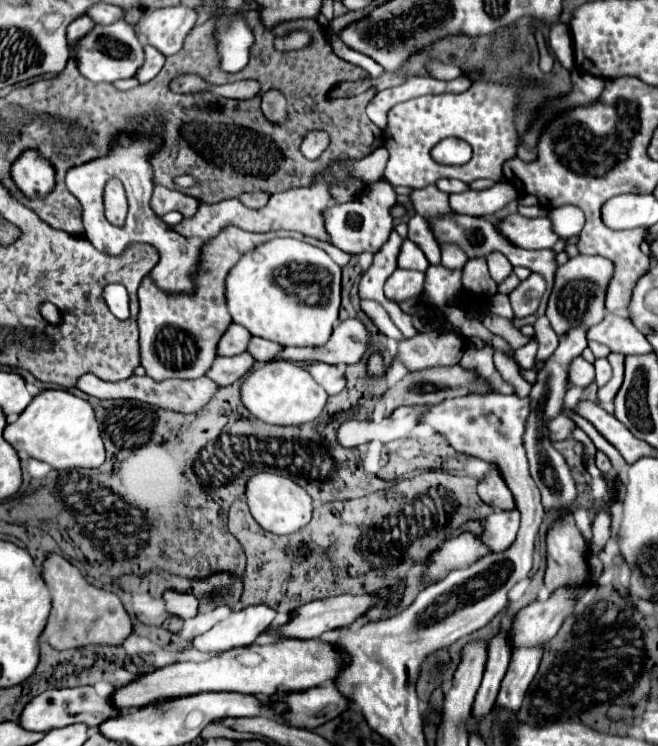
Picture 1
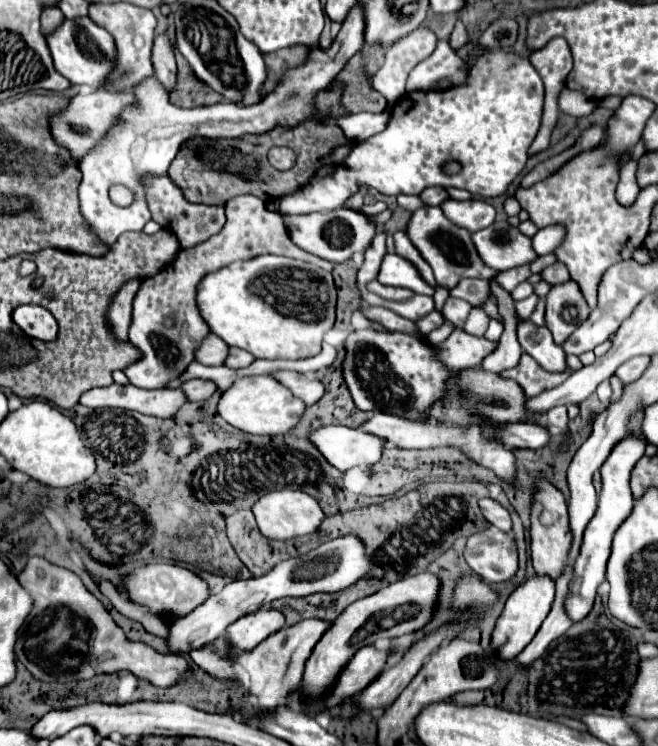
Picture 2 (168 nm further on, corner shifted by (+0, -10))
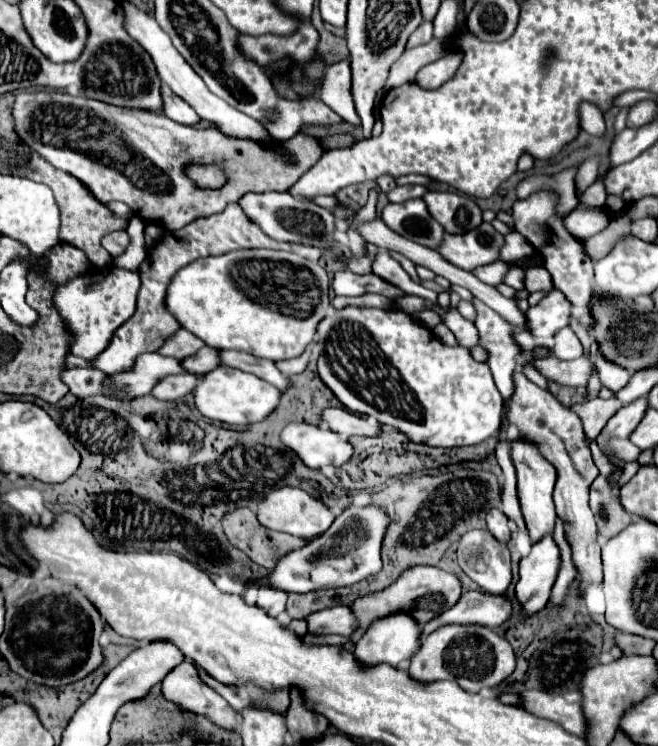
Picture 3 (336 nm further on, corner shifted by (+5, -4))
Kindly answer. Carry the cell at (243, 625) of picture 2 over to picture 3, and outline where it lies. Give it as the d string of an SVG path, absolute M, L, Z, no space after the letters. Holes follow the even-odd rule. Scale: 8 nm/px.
M259 588L257 606L263 608L269 616L277 618L285 610L285 602L287 602L287 594L285 592L273 590L273 588Z

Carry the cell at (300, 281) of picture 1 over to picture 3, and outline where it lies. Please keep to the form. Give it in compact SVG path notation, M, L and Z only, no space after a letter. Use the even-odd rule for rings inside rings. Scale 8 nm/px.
M235 250L223 256L211 256L187 264L173 276L167 292L167 308L181 326L195 332L207 346L221 350L239 350L273 362L297 358L317 334L317 324L329 308L329 276L317 262L291 252L277 250Z

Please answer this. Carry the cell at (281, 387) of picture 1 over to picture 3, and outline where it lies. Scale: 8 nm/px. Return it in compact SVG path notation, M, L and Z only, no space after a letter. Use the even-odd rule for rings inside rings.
M221 366L205 374L205 378L199 380L193 394L195 394L195 406L205 418L217 420L229 426L263 422L271 412L275 412L281 400L281 392L273 384L257 378L255 374L247 374L229 366Z

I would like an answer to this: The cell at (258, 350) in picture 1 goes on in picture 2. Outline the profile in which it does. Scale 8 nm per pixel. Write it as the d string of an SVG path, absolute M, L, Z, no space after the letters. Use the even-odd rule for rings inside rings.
M230 348L230 354L228 354L224 366L228 366L228 368L244 368L244 366L250 366L252 362L254 362L254 358L248 352L244 352L240 348Z

